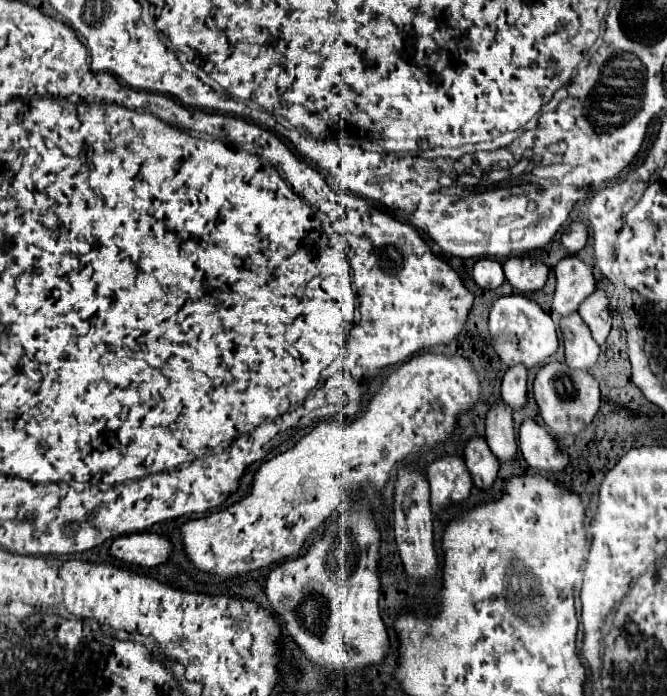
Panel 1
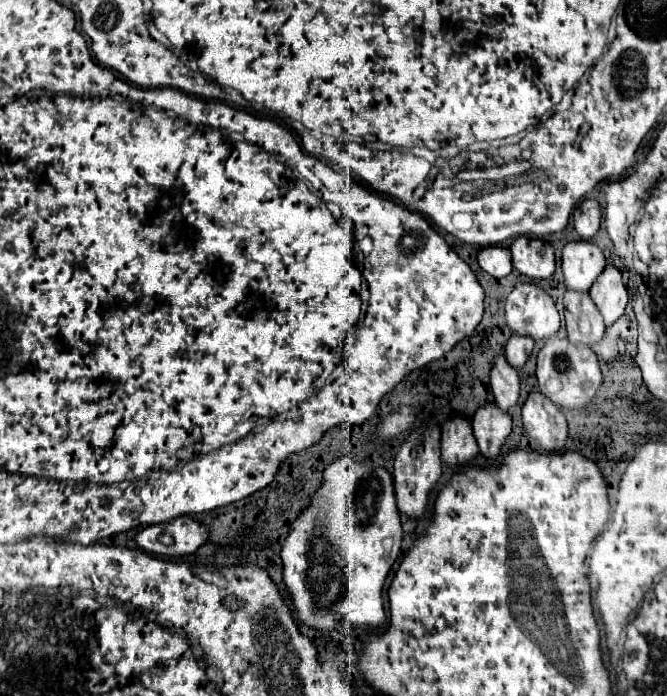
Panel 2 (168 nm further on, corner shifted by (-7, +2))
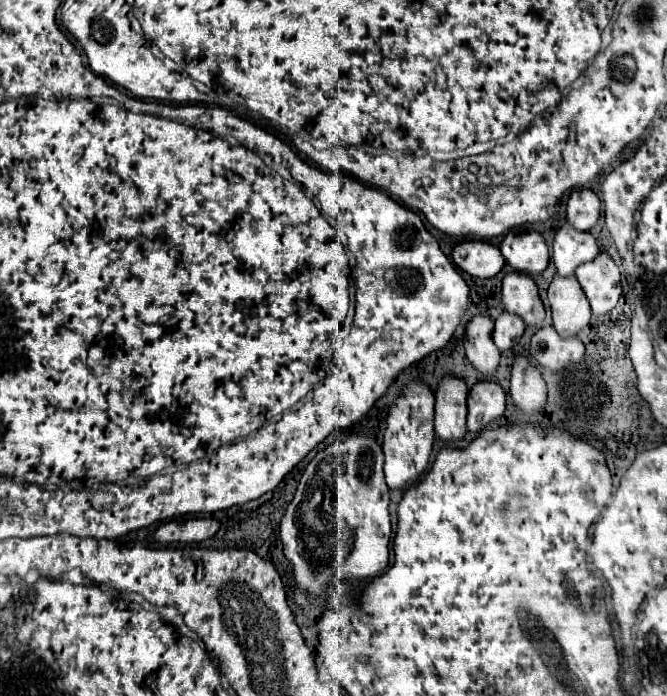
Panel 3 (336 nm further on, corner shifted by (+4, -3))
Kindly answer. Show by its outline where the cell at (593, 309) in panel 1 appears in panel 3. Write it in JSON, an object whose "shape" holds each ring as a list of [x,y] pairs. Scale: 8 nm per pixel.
{"shape":[[[600,251],[596,261],[580,265],[580,269],[576,269],[576,279],[580,281],[594,315],[608,313],[616,307],[622,293],[620,269],[608,251]]]}

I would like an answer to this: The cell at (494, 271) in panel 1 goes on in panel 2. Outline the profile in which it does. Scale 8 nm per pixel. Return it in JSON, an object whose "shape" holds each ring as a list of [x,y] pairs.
{"shape":[[[483,248],[477,256],[479,266],[493,276],[495,280],[505,278],[513,268],[511,268],[511,252],[507,248]]]}

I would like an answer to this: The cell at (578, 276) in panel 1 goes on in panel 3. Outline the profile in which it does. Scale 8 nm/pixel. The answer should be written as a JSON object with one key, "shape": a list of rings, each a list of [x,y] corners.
{"shape":[[[564,223],[554,237],[554,263],[560,275],[568,277],[578,265],[592,261],[600,247],[592,233],[578,231],[570,223]]]}

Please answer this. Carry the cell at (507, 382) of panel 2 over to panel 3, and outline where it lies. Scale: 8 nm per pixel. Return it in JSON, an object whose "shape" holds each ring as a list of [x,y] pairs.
{"shape":[[[484,315],[472,317],[466,325],[466,335],[464,335],[466,357],[486,379],[494,377],[494,371],[498,369],[500,361],[500,351],[492,341],[492,325],[494,321]]]}

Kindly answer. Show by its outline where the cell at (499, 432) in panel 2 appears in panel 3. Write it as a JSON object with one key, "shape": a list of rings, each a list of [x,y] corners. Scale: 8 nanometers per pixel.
{"shape":[[[478,381],[468,395],[468,431],[480,431],[502,417],[506,393],[498,381]]]}

